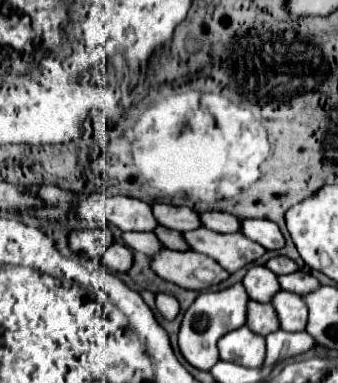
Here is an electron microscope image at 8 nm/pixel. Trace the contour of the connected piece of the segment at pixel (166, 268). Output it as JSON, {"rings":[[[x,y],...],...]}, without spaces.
{"rings":[[[162,249],[156,257],[152,257],[152,269],[162,279],[194,291],[202,291],[202,289],[208,289],[208,285],[212,285],[212,283],[204,283],[198,277],[200,269],[208,269],[214,273],[214,285],[230,277],[230,273],[222,269],[214,259],[210,259],[208,255],[200,255],[196,251],[182,253],[182,251]]]}

